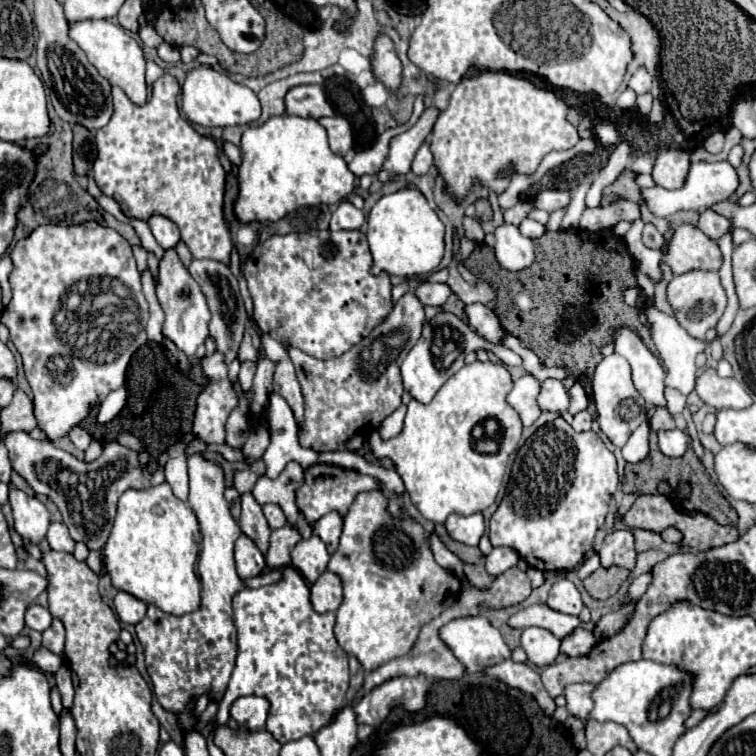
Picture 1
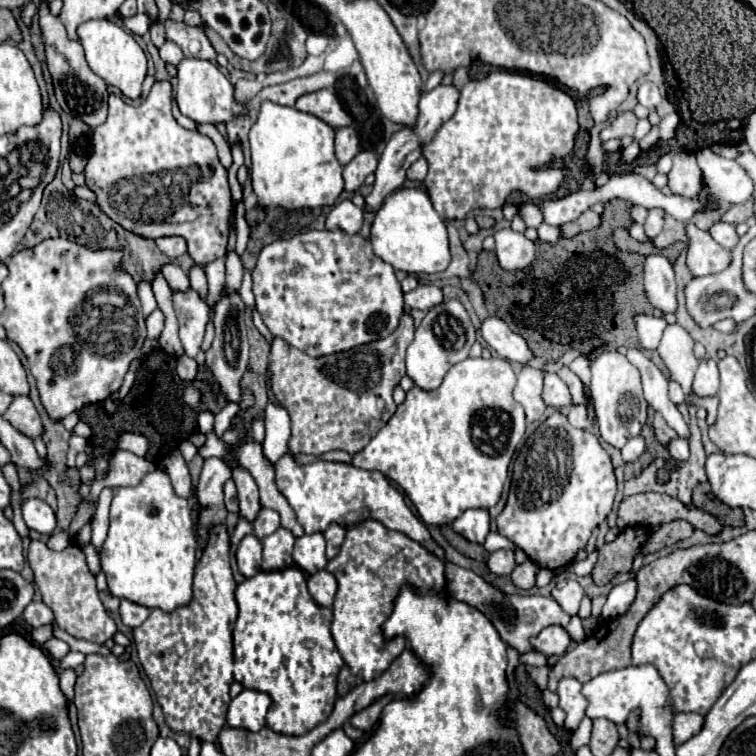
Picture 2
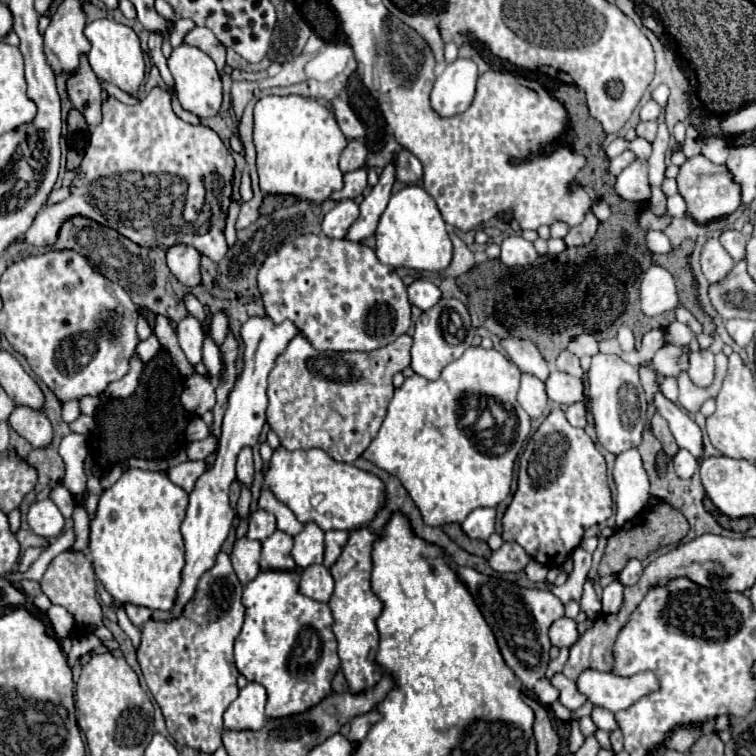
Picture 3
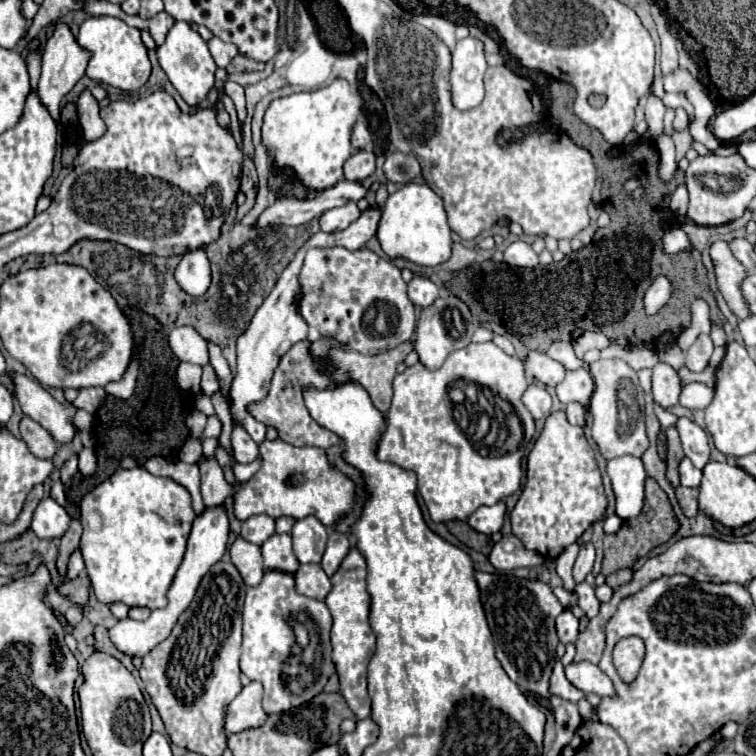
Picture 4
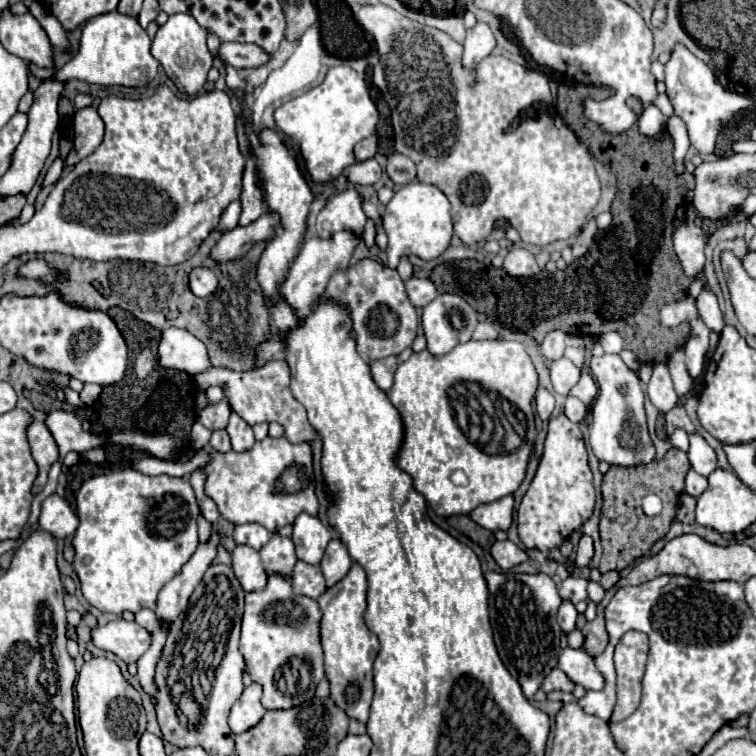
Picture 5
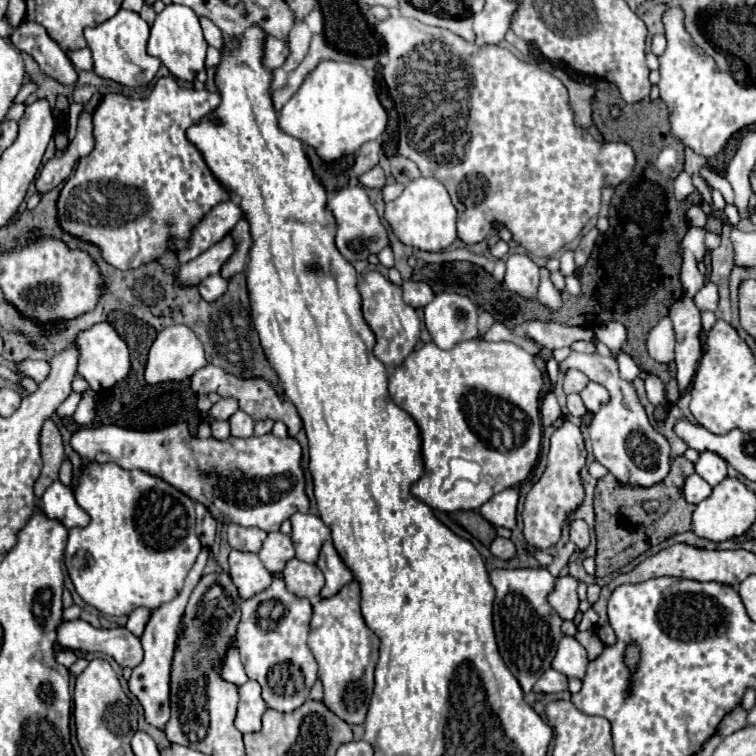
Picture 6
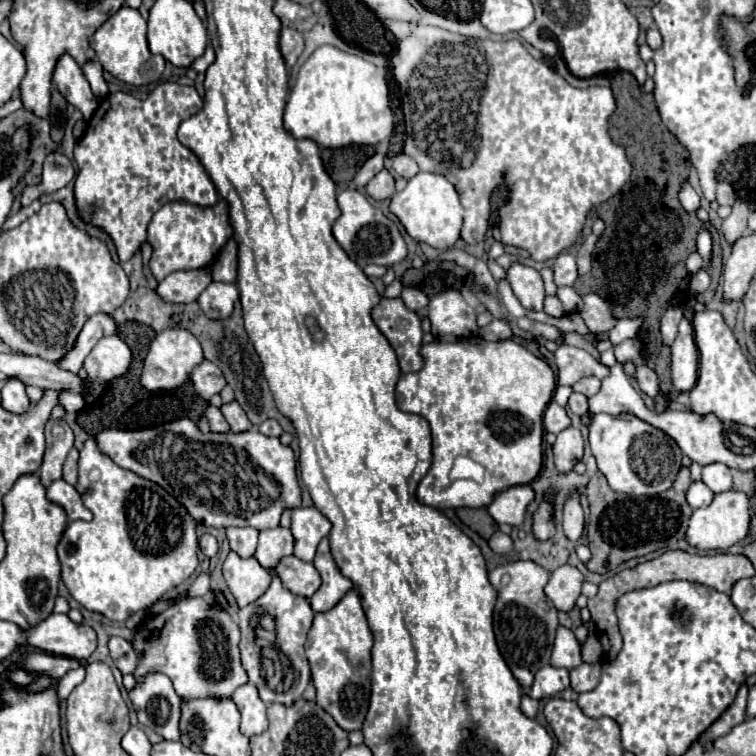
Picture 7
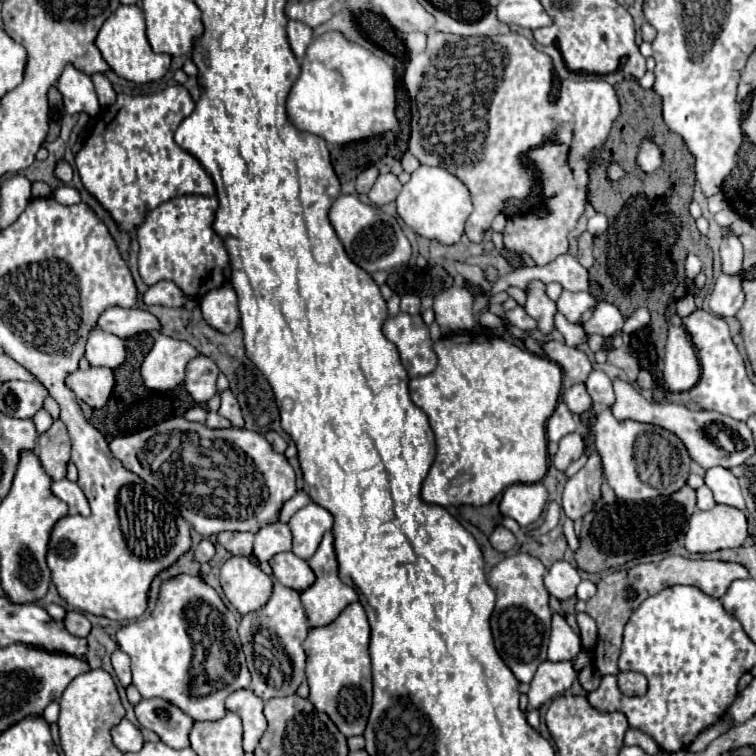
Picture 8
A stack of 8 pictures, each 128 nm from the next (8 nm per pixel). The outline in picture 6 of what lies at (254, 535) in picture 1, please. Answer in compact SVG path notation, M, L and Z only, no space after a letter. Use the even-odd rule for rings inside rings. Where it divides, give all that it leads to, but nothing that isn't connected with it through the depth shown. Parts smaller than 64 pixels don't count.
M238 410L234 416L230 416L228 422L230 422L234 438L250 438L254 434L254 420L248 414L244 414L242 410Z

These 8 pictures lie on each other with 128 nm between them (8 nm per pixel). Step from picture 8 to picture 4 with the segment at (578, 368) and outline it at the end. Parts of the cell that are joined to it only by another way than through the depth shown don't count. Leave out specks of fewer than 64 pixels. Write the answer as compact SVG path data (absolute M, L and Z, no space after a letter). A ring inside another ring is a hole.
M608 358L592 362L590 374L594 378L594 394L590 398L590 412L594 416L592 438L602 456L608 460L624 454L642 456L648 448L648 438L644 430L644 392L638 384L636 370L620 358Z

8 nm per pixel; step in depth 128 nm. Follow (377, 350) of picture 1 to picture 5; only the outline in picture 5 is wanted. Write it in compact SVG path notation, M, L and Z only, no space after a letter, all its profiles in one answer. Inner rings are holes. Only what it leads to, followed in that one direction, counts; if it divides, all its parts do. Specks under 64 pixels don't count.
M388 356L388 358L380 358L376 362L368 362L370 366L370 374L376 382L376 386L382 390L382 392L390 392L392 388L392 382L394 382L394 372L396 372L396 356ZM286 358L270 360L262 368L250 370L250 372L232 372L232 370L226 370L226 368L210 368L210 370L196 376L196 384L200 386L200 390L206 390L212 384L222 386L228 402L232 404L232 408L250 426L258 424L258 422L278 422L284 428L284 436L292 444L312 442L320 436L320 434L316 434L316 430L308 422L304 406L298 404L298 400L290 394L290 370L288 370Z

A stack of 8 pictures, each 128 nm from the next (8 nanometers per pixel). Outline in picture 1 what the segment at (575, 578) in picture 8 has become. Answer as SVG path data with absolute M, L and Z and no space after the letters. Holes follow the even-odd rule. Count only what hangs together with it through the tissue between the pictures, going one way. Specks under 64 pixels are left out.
M524 628L520 646L526 650L528 662L538 668L552 664L560 654L560 640L544 628Z

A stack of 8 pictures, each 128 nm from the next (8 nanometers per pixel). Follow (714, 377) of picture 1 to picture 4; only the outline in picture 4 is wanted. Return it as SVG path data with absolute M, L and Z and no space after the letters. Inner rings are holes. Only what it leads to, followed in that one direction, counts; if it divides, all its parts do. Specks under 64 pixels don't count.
M700 334L694 346L686 352L686 366L690 372L702 372L712 356L712 340L708 334Z

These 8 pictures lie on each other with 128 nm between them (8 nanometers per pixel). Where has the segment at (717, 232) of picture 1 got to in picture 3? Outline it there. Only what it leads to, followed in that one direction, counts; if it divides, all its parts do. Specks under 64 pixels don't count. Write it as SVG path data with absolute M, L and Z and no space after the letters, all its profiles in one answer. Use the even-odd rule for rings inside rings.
M724 230L720 234L720 244L724 246L724 250L734 258L734 260L742 260L744 258L744 246L746 246L746 236L742 236L736 230Z

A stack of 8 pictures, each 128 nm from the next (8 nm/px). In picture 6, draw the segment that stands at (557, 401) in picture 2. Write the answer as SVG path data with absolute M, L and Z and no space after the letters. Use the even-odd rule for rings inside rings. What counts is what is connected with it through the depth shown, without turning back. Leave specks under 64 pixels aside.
M588 382L588 386L580 392L580 398L584 400L588 412L596 412L600 408L600 404L608 400L608 392L604 386L600 386L596 382Z

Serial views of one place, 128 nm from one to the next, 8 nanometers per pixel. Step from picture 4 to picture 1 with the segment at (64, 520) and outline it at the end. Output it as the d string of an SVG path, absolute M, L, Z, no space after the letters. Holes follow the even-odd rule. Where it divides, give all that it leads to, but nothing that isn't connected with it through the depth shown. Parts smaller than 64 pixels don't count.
M14 484L10 486L10 506L14 512L14 530L22 536L22 546L16 548L18 558L26 560L26 544L40 544L46 538L46 530L50 524L50 514L46 506L26 492L18 490Z

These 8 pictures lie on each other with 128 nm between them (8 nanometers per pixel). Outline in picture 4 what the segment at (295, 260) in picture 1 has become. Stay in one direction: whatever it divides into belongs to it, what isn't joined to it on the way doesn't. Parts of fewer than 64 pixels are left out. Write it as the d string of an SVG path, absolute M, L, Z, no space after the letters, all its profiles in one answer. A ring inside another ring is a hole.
M328 248L328 250L308 250L304 264L300 268L300 290L304 290L304 298L296 302L296 310L310 328L314 328L322 338L336 338L342 346L348 346L360 354L378 354L382 350L390 350L414 334L414 304L406 294L406 282L400 276L400 270L386 258L380 258L368 248L362 250L344 250L344 248Z

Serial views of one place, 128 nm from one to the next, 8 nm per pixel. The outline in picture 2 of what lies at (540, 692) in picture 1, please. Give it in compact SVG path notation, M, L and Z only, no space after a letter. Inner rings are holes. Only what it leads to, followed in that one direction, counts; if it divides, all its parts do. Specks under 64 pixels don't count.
M542 666L542 668L530 668L530 678L534 680L534 684L540 688L540 690L546 690L546 682L548 682L548 666Z

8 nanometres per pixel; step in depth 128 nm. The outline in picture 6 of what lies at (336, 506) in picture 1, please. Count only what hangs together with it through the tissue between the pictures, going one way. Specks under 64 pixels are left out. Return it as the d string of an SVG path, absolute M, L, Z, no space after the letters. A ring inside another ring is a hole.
M172 424L162 430L152 432L138 432L138 430L126 430L120 426L100 426L100 428L80 428L70 436L70 446L82 456L90 458L94 462L114 462L120 468L126 470L144 470L152 476L158 476L172 484L174 488L188 494L194 502L204 504L210 514L224 522L236 522L240 526L256 526L266 532L280 530L282 522L288 520L296 512L308 512L310 500L306 496L306 480L302 470L302 446L294 438L276 438L274 434L264 436L252 436L252 438L228 438L228 440L216 440L216 438L192 438L188 434L186 424Z

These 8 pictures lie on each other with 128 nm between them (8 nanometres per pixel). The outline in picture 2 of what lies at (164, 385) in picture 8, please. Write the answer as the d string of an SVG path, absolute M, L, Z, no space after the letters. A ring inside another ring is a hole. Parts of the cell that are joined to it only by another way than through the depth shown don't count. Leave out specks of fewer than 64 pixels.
M188 288L186 292L174 290L172 302L174 302L176 320L180 324L180 340L184 352L194 358L200 352L206 324L210 320L210 308L194 288Z

